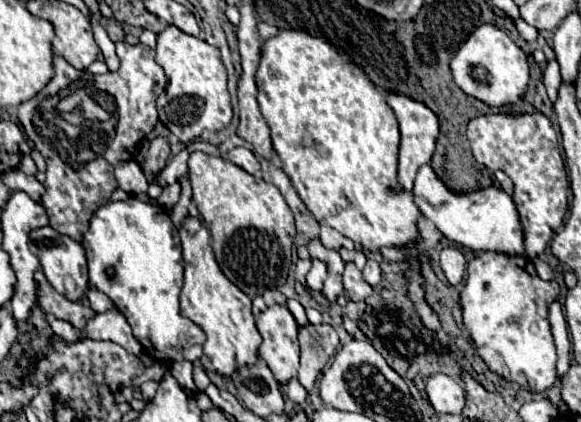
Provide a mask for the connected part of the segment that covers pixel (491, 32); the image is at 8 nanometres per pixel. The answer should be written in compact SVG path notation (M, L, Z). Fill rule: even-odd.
M486 23L476 27L476 31L466 39L466 43L454 55L450 67L456 85L466 95L476 97L490 107L502 107L506 103L520 101L530 79L526 53L502 29Z

